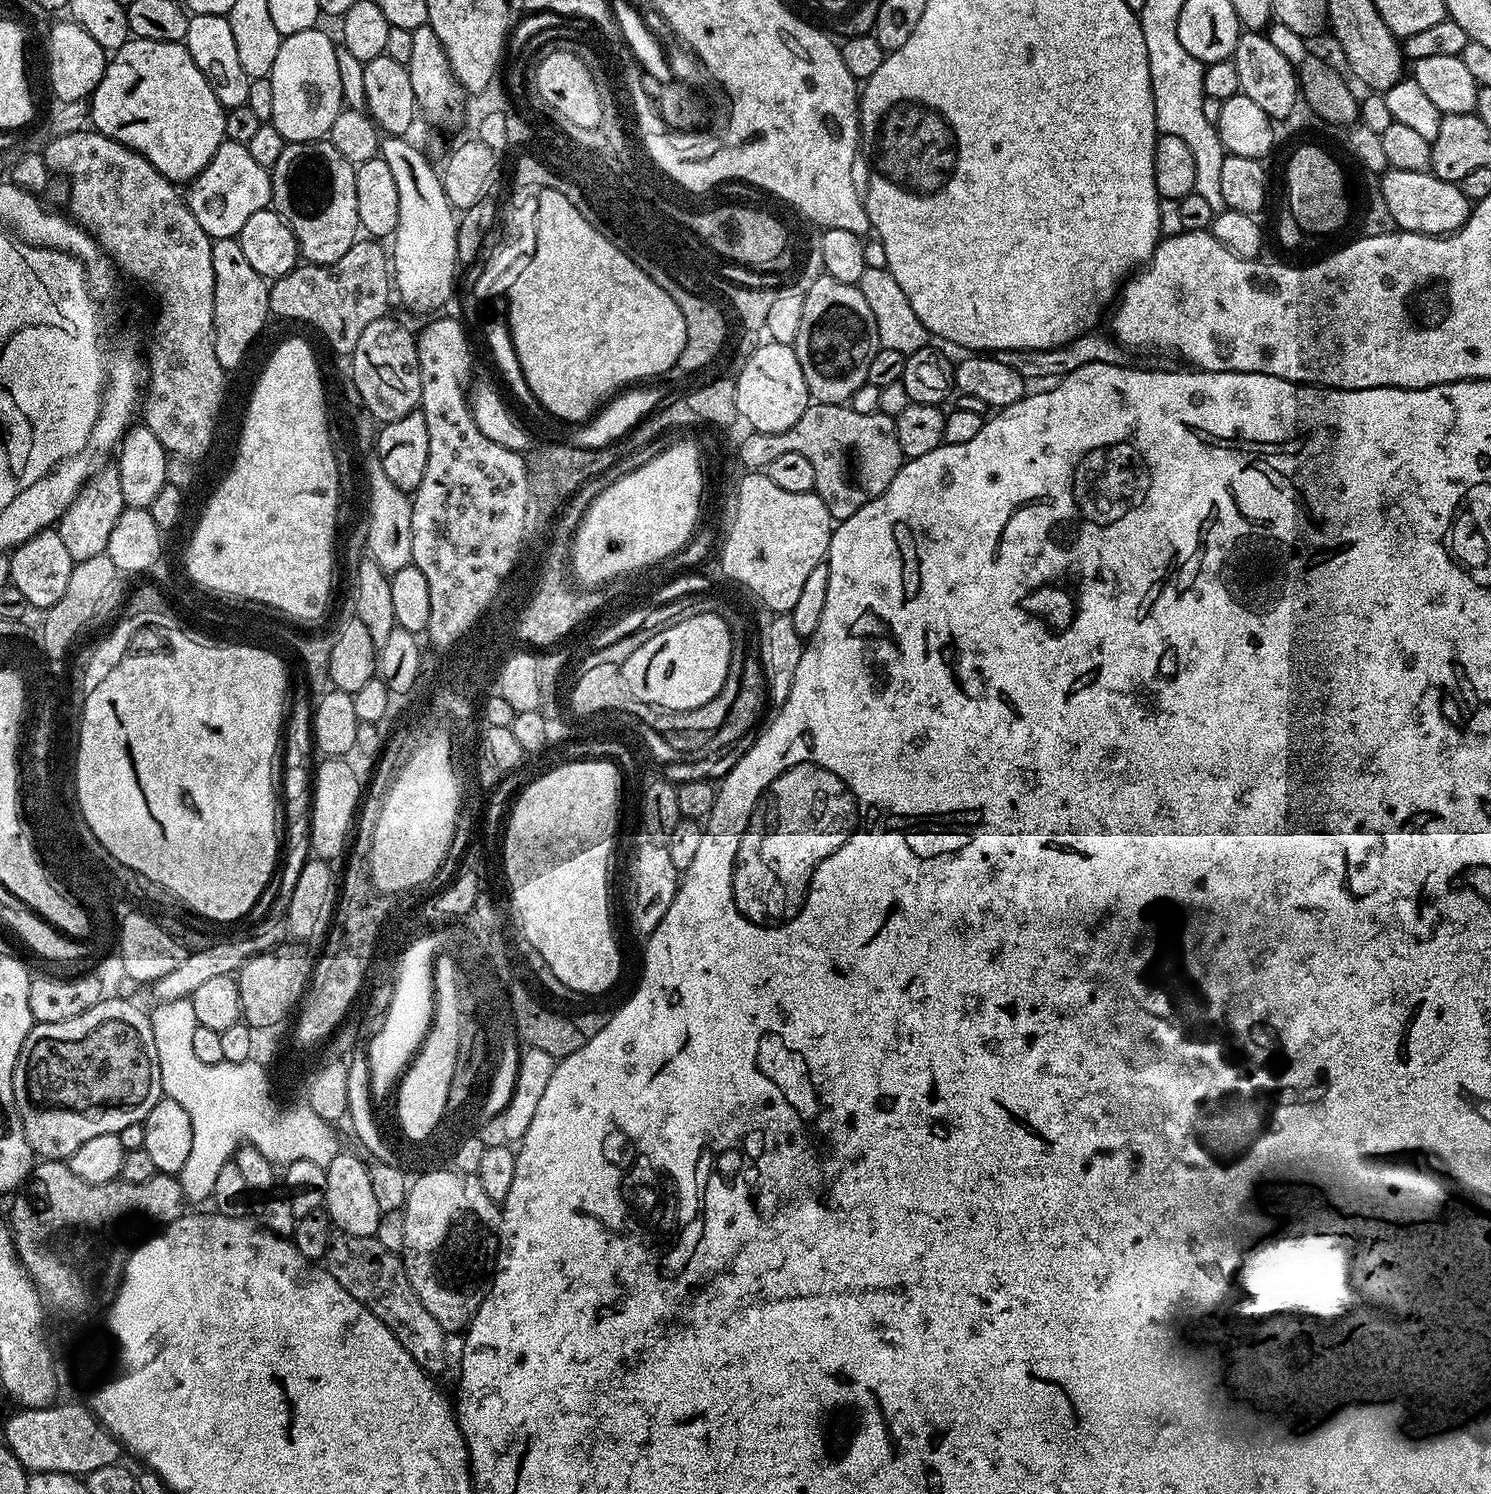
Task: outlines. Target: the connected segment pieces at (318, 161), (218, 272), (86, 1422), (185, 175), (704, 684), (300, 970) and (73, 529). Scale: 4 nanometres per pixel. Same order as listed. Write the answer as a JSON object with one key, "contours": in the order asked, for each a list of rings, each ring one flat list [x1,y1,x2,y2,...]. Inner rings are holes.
{"contours":[[[326,138,298,140,285,143,270,175,271,207,290,226,299,255,310,264,338,262,361,231,358,190,354,190,356,165,346,162]],[[239,239,217,240,212,245,212,257,214,258,214,354,218,354,218,362,225,370,236,368,244,360,248,347,260,336,264,323,270,320,268,310,269,281,246,259]],[[57,1402,49,1408,20,1408,5,1422,3,1443,22,1462,25,1472,57,1472,87,1478,101,1466,121,1459,120,1443,105,1430,91,1408,80,1404]],[[129,38,123,46,115,49,111,53,110,59,104,65,104,73,98,82,98,86,93,90,90,97,90,124,95,131,106,134,106,138,114,138,118,142,122,142,126,147,132,148,138,154,142,154,166,179,173,182,191,181,193,176,199,174,202,169,210,162,210,158,214,158,214,154,218,150,218,146,224,143,224,114,225,108,218,102,218,98,214,98,214,90,210,90,210,82,206,82,206,78,202,74,202,70,198,70,198,66,194,66,194,58,190,58,188,49,183,43,175,44,174,42,154,42,153,40,138,40]],[[716,613,698,614,676,625,661,628,648,642,632,649,622,663,624,684,638,702,666,712,689,712,698,706,706,706,706,702,710,702,710,698,722,690,722,682,726,682,726,674,730,670,731,657,731,631,724,618]],[[284,942,268,952,260,952,240,965,235,982,240,995,240,1014,249,1028,284,1024,292,1007,299,1005,309,991,314,960,300,949,303,947,299,943,291,943]],[[105,466,81,487,67,510,60,515,58,531,73,562,103,556,107,553,110,534,123,514,126,505,122,498,122,482,118,482,118,470]]]}

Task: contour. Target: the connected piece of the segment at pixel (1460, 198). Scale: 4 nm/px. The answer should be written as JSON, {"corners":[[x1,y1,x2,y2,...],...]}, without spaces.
{"corners":[[1389,168,1380,176,1380,188,1387,209,1394,217,1397,229,1402,232,1417,232,1423,236,1451,236,1467,222,1474,207,1473,201,1462,194,1459,183,1438,178,1431,171]]}

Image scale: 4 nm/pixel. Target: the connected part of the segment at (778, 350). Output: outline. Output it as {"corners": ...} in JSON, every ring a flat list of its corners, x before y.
{"corners":[[764,342,748,356,748,361,734,376,737,388,739,419,748,423,754,432,781,432,790,430,807,410,810,397,802,366,798,366,796,349,791,344]]}

